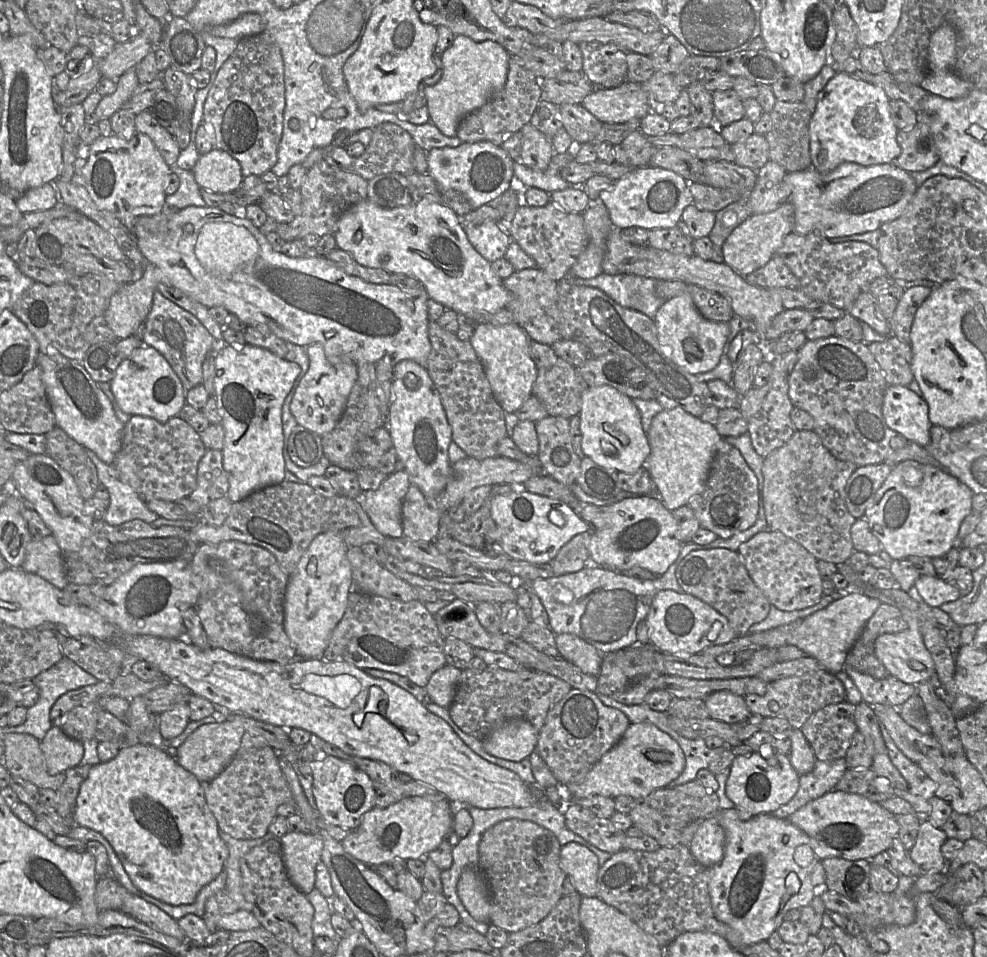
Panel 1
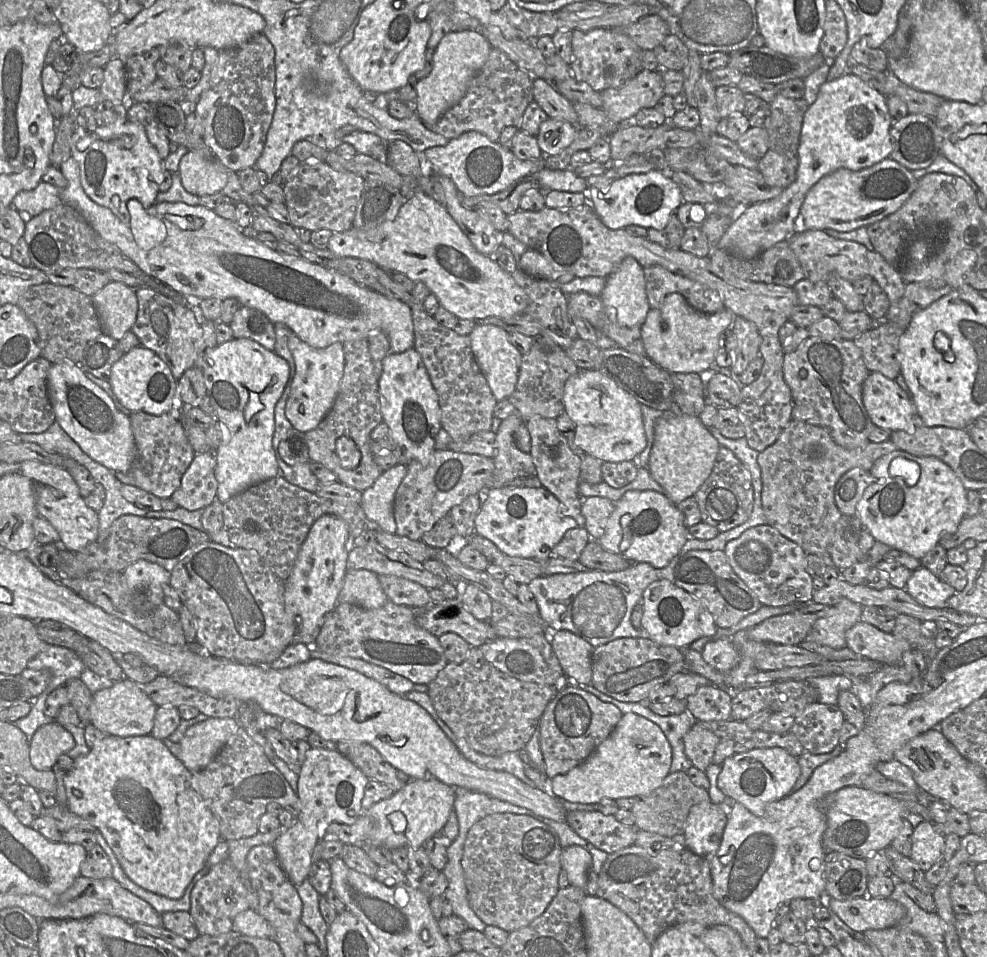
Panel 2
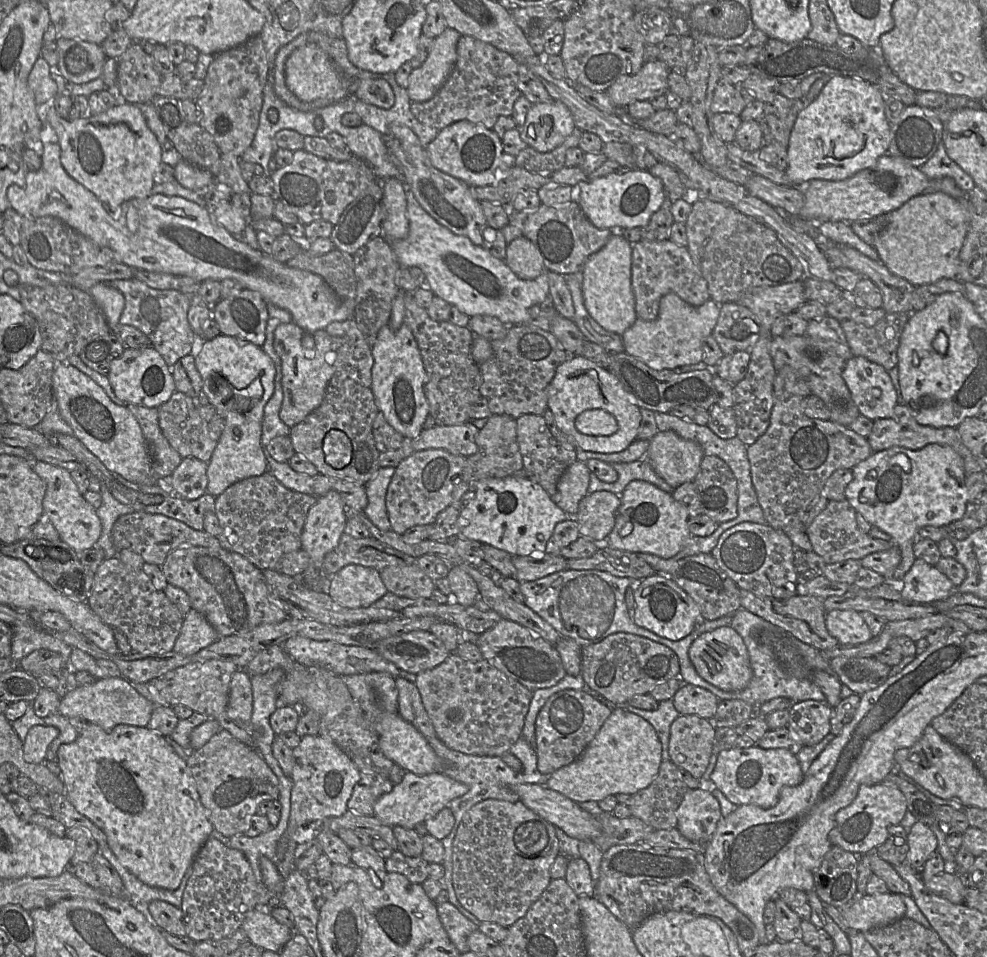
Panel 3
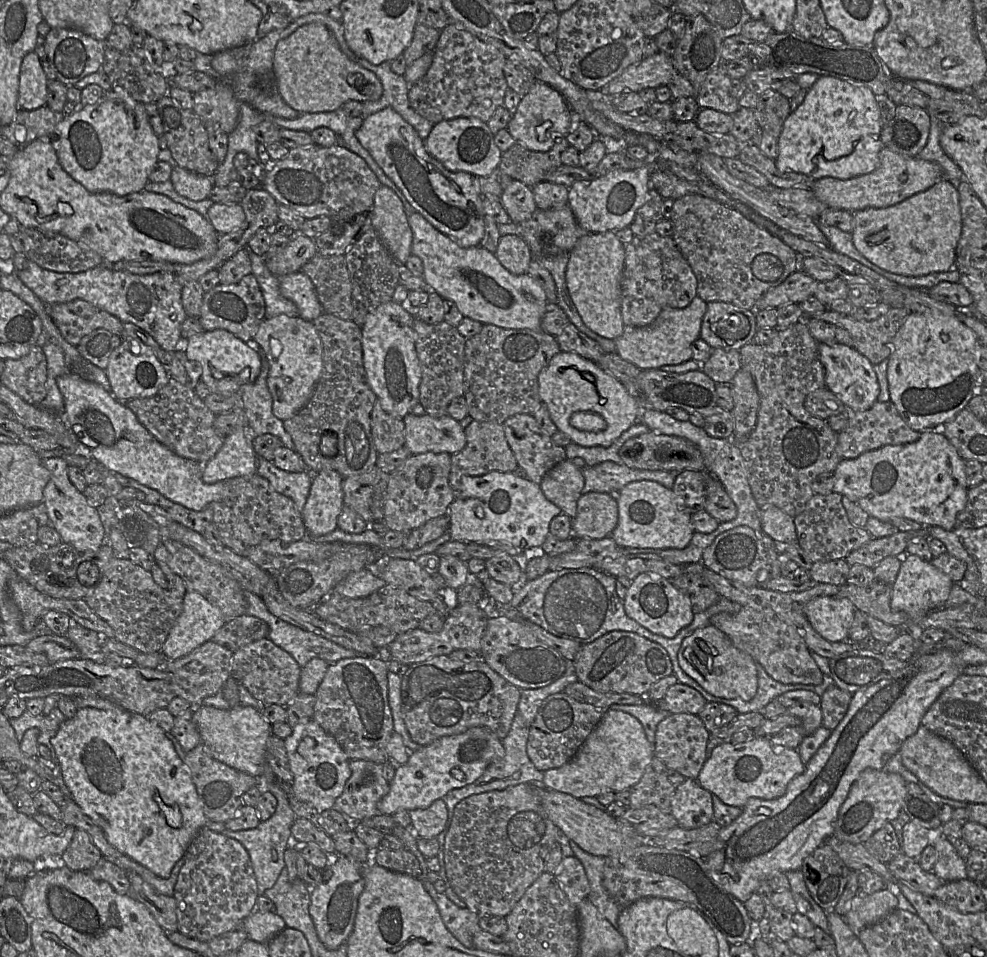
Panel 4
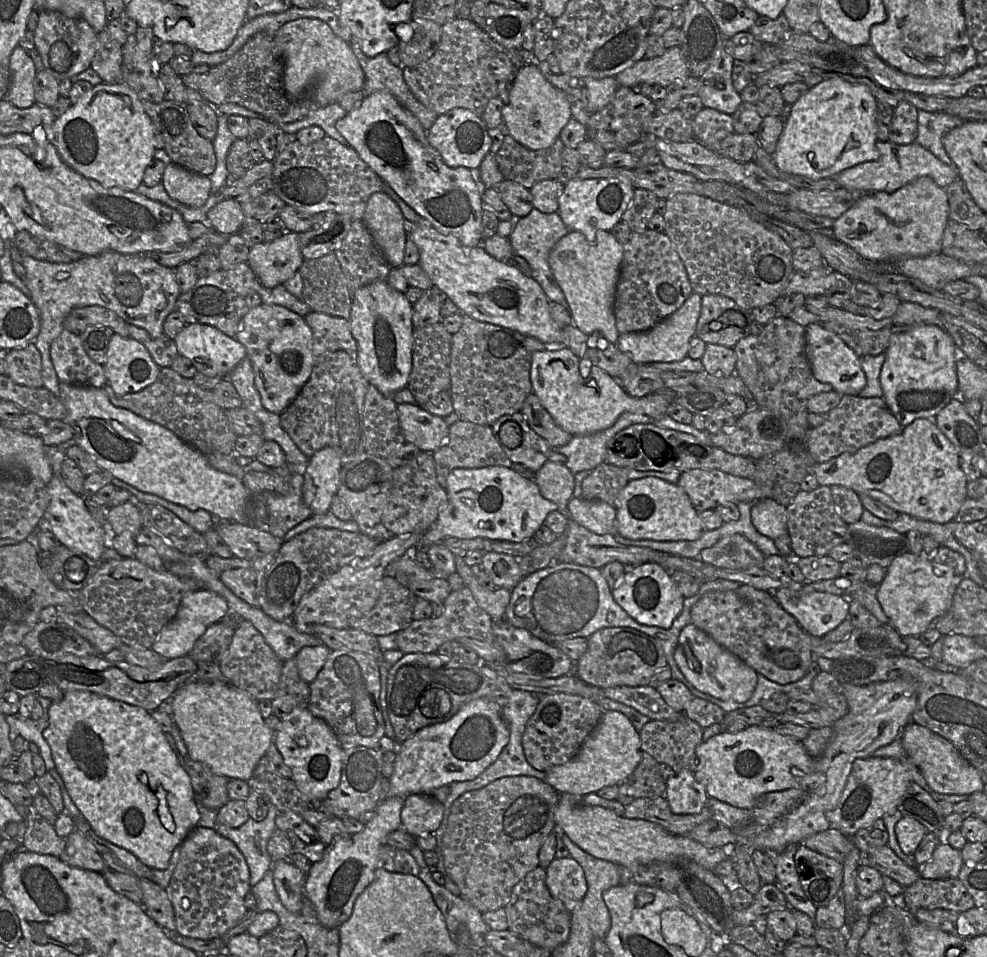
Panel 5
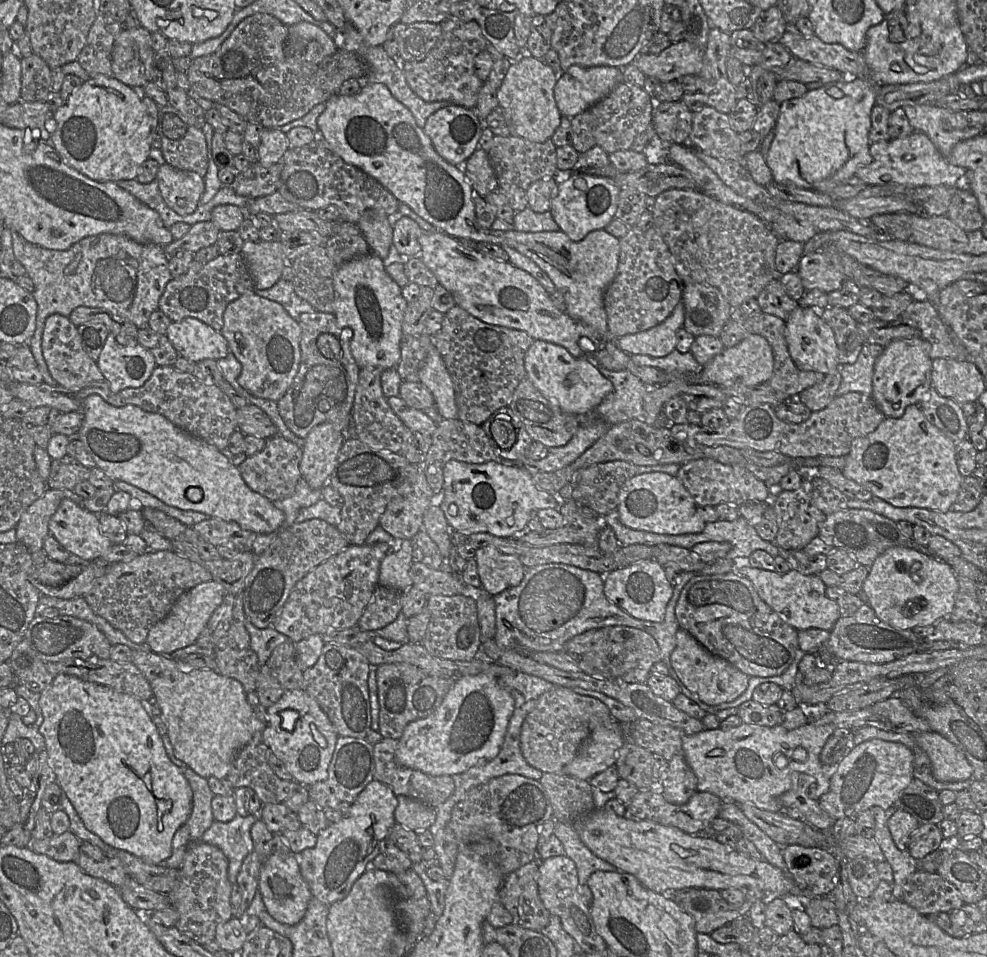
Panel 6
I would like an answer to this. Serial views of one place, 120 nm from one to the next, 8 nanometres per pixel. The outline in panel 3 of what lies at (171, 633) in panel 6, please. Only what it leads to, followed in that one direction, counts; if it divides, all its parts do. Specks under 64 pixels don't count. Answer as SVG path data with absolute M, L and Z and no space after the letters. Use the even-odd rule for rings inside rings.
M193 608L184 616L181 631L173 651L192 655L214 643L219 638L206 618Z

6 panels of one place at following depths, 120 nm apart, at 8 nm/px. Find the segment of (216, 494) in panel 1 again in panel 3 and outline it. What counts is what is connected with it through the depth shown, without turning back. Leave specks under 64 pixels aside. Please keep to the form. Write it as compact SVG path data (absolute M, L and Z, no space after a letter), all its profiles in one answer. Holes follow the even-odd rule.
M186 457L169 477L159 479L158 485L165 492L185 500L196 500L207 493L207 463Z

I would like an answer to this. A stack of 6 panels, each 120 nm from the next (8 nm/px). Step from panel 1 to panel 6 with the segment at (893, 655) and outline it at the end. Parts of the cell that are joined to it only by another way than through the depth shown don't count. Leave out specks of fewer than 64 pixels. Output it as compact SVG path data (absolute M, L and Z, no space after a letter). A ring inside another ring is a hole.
M734 562L731 573L749 579L759 597L797 631L811 628L831 631L841 617L839 606L826 595L826 586L819 575L804 575L794 569L778 573L753 568L746 562Z

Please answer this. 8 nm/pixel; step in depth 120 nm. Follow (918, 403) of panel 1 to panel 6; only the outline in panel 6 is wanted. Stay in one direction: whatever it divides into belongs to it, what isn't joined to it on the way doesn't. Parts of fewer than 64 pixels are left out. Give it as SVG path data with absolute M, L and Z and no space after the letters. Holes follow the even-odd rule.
M799 305L785 320L785 338L795 364L803 370L827 374L839 367L838 348L834 332L822 319L821 312L809 306Z

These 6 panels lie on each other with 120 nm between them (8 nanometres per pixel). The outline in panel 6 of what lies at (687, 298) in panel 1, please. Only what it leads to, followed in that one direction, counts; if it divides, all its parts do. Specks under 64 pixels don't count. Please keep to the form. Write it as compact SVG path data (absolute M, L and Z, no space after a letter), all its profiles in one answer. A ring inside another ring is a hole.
M681 300L673 312L658 325L642 332L614 338L614 341L629 355L663 357L675 350L677 331L683 328L684 318Z

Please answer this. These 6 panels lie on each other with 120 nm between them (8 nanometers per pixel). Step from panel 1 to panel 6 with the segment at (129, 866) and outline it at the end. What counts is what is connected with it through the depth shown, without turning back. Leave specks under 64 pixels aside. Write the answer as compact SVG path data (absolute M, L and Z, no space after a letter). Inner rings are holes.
M58 674L40 693L39 705L43 714L39 731L45 739L50 766L56 775L56 782L68 796L84 825L109 846L125 850L150 864L160 864L170 858L174 834L191 813L192 790L183 772L169 759L157 727L146 710L146 704L132 695L118 692L108 686L84 681L72 675Z

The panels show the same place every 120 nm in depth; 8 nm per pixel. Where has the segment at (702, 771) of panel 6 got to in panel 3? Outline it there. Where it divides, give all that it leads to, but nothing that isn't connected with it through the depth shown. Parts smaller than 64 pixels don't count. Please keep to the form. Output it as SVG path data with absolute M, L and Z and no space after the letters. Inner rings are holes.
M733 748L721 751L710 780L736 806L754 804L763 809L773 807L785 787L797 786L804 778L797 756L787 749Z

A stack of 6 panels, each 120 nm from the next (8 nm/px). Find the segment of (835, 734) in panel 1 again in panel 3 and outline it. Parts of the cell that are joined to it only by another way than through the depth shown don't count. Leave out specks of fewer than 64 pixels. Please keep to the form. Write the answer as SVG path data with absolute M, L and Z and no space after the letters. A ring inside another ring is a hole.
M807 700L792 703L787 727L803 746L816 745L830 733L832 711L827 702Z

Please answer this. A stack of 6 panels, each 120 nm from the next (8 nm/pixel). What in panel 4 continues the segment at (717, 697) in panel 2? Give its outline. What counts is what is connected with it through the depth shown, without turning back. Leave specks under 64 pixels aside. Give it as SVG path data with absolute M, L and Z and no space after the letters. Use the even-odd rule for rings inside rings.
M677 682L669 687L661 702L652 703L672 714L698 715L706 702L705 698L694 688Z

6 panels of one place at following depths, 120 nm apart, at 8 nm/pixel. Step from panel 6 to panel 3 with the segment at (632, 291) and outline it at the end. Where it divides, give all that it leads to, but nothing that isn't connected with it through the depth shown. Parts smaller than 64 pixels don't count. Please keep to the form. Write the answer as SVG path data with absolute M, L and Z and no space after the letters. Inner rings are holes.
M642 239L632 244L631 286L637 318L646 321L657 319L661 298L671 292L691 306L700 306L710 300L707 282L688 249L669 239L659 242Z

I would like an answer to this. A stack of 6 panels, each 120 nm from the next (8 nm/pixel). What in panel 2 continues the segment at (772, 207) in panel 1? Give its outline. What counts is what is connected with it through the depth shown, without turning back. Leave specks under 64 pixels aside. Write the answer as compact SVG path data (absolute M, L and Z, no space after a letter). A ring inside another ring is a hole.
M769 149L758 161L758 170L769 186L788 187L796 178L796 169L791 161Z

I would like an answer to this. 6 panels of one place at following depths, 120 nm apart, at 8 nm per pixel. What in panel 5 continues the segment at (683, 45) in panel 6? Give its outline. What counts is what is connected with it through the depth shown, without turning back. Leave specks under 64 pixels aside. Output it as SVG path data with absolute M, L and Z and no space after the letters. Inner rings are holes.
M672 47L657 57L642 59L616 75L619 86L633 88L647 83L667 87L679 79L690 76L680 47Z

